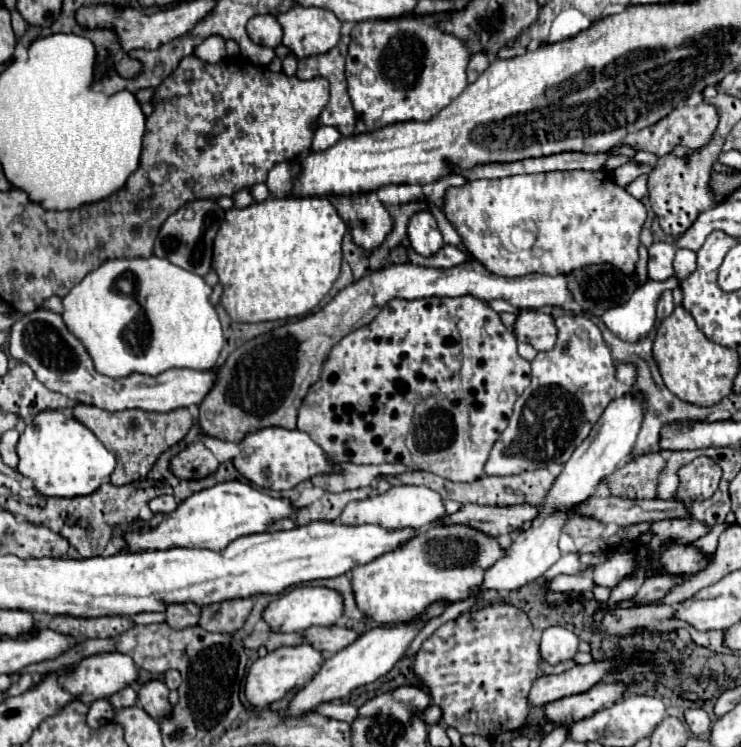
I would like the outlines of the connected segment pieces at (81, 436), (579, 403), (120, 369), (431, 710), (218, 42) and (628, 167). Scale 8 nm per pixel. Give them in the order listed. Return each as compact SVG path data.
M44 410L26 424L18 442L18 472L34 480L36 490L42 496L74 498L92 494L114 472L116 458L104 448L104 444L78 422L68 410Z
M558 316L558 342L548 352L538 352L532 360L532 382L524 390L524 394L514 404L514 414L510 418L508 428L500 434L496 444L492 446L490 458L486 462L484 472L488 476L510 476L526 470L546 468L550 462L566 464L572 452L582 444L582 440L590 434L592 426L604 412L604 408L616 398L618 382L614 378L614 362L610 350L600 334L600 328L588 316Z
M132 258L132 260L108 260L104 262L98 270L90 272L80 284L76 284L66 296L64 296L64 324L68 326L68 330L84 344L84 348L88 350L90 358L94 360L94 366L100 374L110 376L110 378L124 378L128 374L146 374L146 376L158 376L170 368L192 368L192 370L210 370L216 366L220 350L224 346L224 334L222 334L222 326L216 314L214 304L210 302L210 294L212 294L212 286L206 284L206 280L198 274L192 274L188 270L180 270L180 266L172 266L172 262L168 262L166 258Z
M428 706L426 710L422 710L420 712L420 720L424 722L424 724L428 724L428 726L434 726L434 724L440 724L442 722L442 710L440 710L440 706Z
M210 36L206 38L196 50L194 56L198 56L202 62L220 62L226 56L224 50L224 38L220 36Z
M624 164L624 166L618 166L614 172L612 172L612 178L620 184L620 186L628 186L630 182L634 182L640 174L644 172L650 172L650 166L634 166L634 164Z

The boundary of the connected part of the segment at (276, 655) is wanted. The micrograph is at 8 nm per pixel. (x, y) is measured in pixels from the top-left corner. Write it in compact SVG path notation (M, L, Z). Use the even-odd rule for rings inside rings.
M300 644L296 648L284 646L274 652L268 652L264 658L258 658L248 670L248 678L246 678L246 686L244 686L248 702L256 708L266 708L272 702L282 700L290 690L302 688L306 682L310 682L312 676L320 670L322 662L324 662L322 652L318 652L310 644Z

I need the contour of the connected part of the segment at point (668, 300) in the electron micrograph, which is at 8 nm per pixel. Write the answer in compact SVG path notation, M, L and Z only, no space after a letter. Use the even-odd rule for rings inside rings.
M664 292L664 296L658 302L658 320L664 320L672 314L674 302L672 302L672 292Z

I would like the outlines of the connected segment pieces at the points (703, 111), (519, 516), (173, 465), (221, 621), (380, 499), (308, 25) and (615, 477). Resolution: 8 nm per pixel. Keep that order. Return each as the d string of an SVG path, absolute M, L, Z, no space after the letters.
M702 102L696 108L682 106L682 108L672 110L660 122L648 126L644 130L640 130L638 134L628 134L626 140L624 140L624 144L634 146L636 150L648 150L648 152L652 152L656 156L664 156L664 154L672 152L676 146L684 146L684 148L694 150L694 148L700 148L700 146L708 144L710 138L712 138L712 134L714 134L714 130L716 130L716 126L718 126L718 112L716 112L716 108L710 106L710 104L706 104L706 102Z
M466 504L460 512L452 514L442 524L468 524L480 532L496 538L504 550L508 550L514 540L511 533L532 522L538 516L538 506L478 506Z
M196 440L188 444L184 450L180 450L170 460L170 470L182 480L200 480L218 470L216 456L204 446L204 442Z
M252 598L228 600L228 602L204 606L200 616L200 626L208 632L232 636L236 630L244 626L250 610L252 610Z
M392 486L388 492L378 494L378 496L370 496L366 500L360 502L350 502L344 512L340 514L338 522L344 526L360 526L360 524L376 524L382 526L384 530L404 530L404 528L412 528L412 530L420 530L424 526L436 524L446 516L446 508L444 508L444 500L442 496L426 486Z
M294 6L276 18L284 28L282 44L288 46L296 58L324 54L340 40L342 22L330 10Z
M660 452L642 454L626 464L618 466L614 474L604 480L610 496L620 498L638 498L638 500L654 500L656 498L656 482L660 470L664 470L666 462Z

